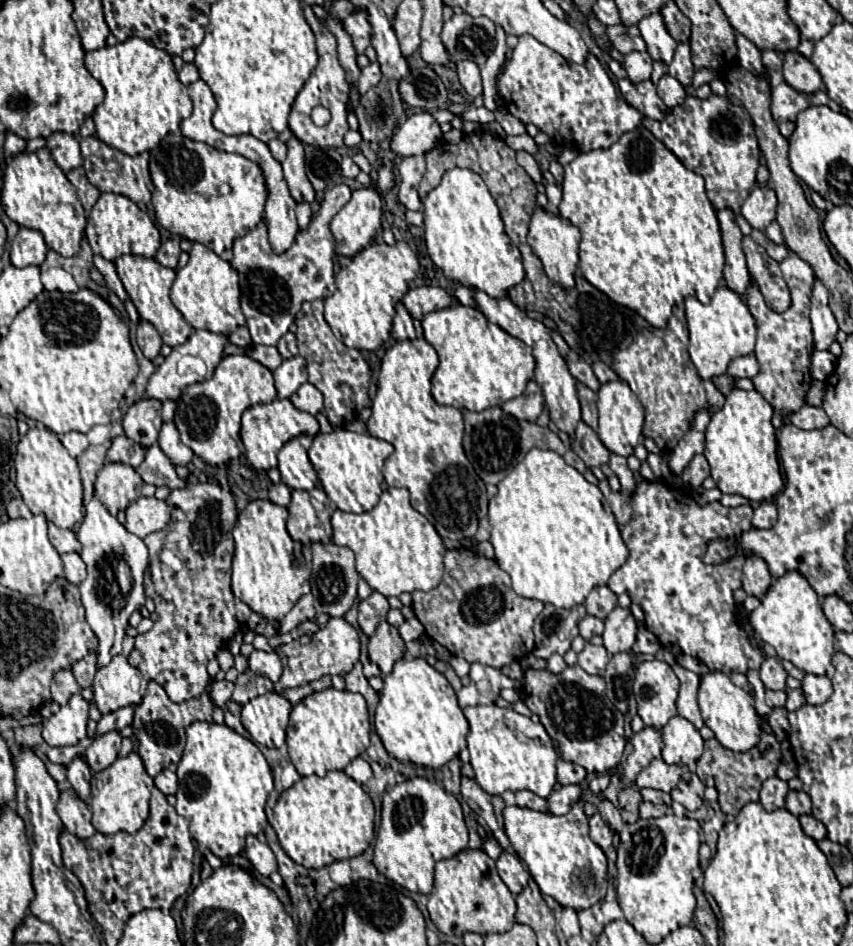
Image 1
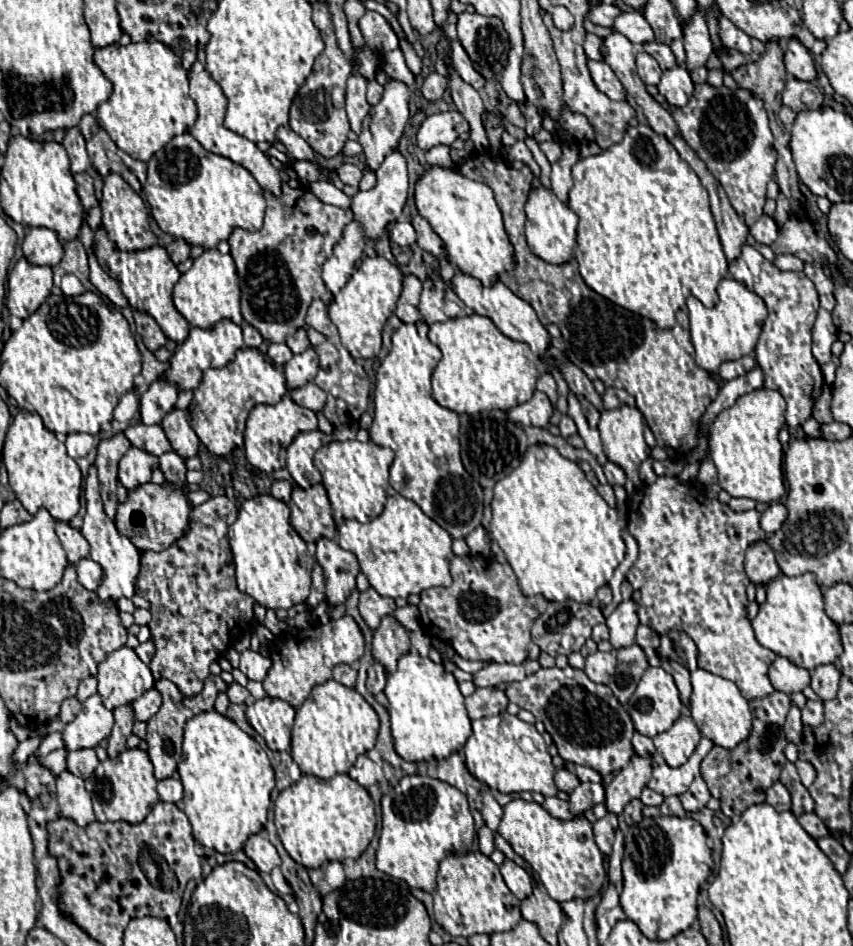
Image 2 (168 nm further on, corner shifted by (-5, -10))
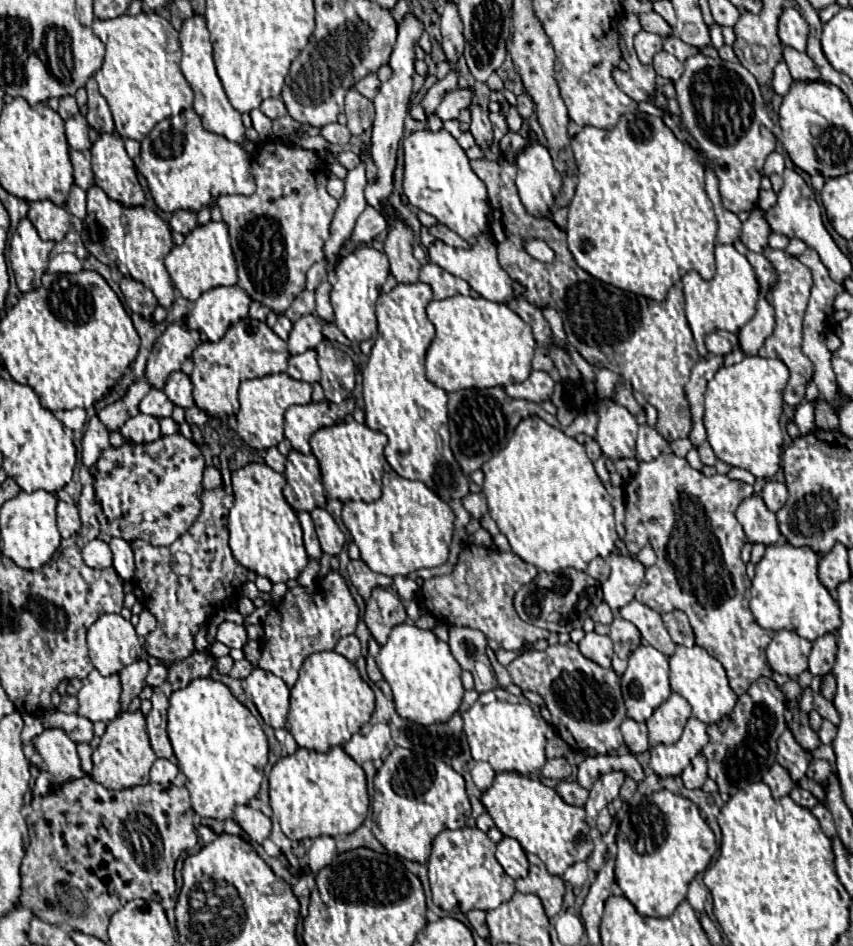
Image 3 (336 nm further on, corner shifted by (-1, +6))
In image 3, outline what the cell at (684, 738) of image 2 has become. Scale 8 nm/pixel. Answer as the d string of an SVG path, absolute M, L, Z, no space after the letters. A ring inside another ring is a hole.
M672 692L646 720L650 744L674 744L682 736L682 728L690 718L690 704L676 692Z

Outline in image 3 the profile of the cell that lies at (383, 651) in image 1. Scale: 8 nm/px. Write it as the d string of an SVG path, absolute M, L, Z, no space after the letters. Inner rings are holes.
M374 588L372 596L366 600L364 622L378 644L386 644L388 634L394 626L408 622L404 604L394 588Z

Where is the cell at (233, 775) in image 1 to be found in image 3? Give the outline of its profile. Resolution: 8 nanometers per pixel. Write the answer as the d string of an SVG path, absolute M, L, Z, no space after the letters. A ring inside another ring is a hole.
M196 678L186 688L176 690L170 696L168 706L168 738L174 746L178 758L178 768L186 774L186 788L192 798L192 808L196 814L216 820L232 818L238 804L248 804L260 790L264 776L264 766L268 762L268 740L264 730L252 712L236 700L224 682L212 678Z

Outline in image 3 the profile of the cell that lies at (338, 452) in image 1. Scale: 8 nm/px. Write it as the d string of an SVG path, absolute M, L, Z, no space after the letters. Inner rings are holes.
M340 422L328 428L320 428L310 438L311 452L320 462L322 484L330 498L340 502L364 500L374 502L382 496L382 474L384 474L384 446L386 436L382 432L370 430L366 424Z

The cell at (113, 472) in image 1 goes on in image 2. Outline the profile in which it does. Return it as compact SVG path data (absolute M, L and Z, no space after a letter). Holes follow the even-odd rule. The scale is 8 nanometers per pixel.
M130 448L126 456L122 456L118 464L118 482L126 490L136 490L138 486L152 480L152 470L158 468L158 458L150 456L148 452L142 452L138 448Z

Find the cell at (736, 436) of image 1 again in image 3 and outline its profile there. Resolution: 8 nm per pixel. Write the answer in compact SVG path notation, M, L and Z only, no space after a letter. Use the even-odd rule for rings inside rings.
M746 356L742 362L724 366L708 382L704 426L714 454L730 466L750 470L756 478L772 478L780 468L782 454L782 390L790 372L782 360Z

